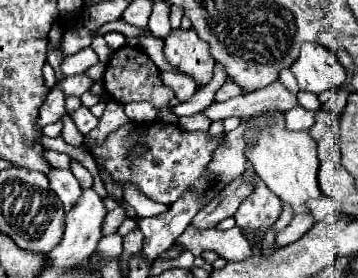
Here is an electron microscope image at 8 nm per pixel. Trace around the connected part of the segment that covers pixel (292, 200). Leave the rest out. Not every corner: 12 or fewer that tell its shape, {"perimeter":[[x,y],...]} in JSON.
{"perimeter":[[265,128],[249,164],[267,188],[309,214],[323,196],[315,142],[285,130]]}

